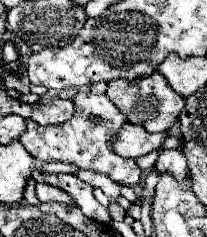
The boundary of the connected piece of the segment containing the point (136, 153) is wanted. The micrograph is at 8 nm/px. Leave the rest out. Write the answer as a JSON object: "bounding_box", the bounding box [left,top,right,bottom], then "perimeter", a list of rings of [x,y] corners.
{"bounding_box":[113,124,167,158],"perimeter":[[[125,124],[125,128],[121,128],[121,132],[115,138],[113,150],[125,158],[139,158],[149,154],[151,150],[159,150],[165,138],[167,138],[167,132],[151,134],[139,124]]]}

